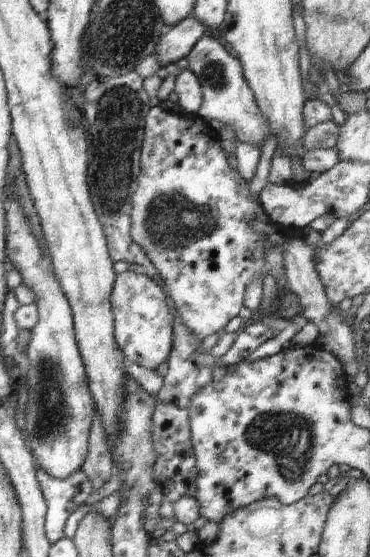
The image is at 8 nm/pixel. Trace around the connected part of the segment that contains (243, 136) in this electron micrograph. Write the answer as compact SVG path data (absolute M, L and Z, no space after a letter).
M206 33L186 57L190 63L190 71L199 77L202 84L203 100L196 115L212 125L226 124L232 127L238 140L245 144L254 144L260 148L261 153L262 145L271 138L271 129L257 106L253 91L244 77L240 60L220 45L217 36L218 34Z

